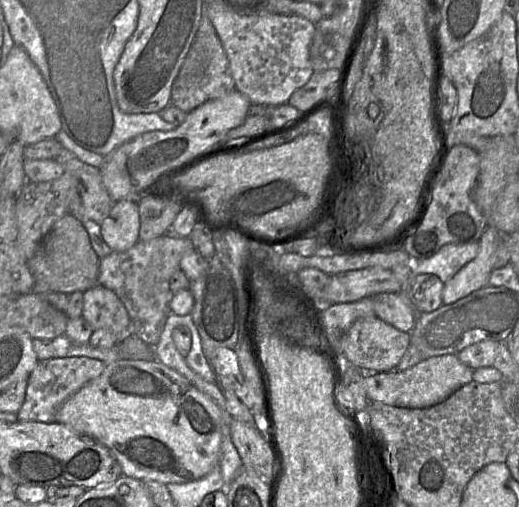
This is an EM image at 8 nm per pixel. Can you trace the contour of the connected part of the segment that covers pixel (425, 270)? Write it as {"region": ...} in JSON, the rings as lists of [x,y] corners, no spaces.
{"region":[[[479,242],[446,244],[430,258],[411,257],[407,265],[416,275],[432,274],[445,283],[472,261],[478,255],[478,251]]]}

